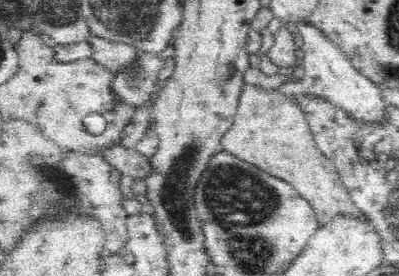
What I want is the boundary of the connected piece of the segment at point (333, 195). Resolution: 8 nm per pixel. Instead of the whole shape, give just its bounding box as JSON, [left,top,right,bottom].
[220,83,360,225]

